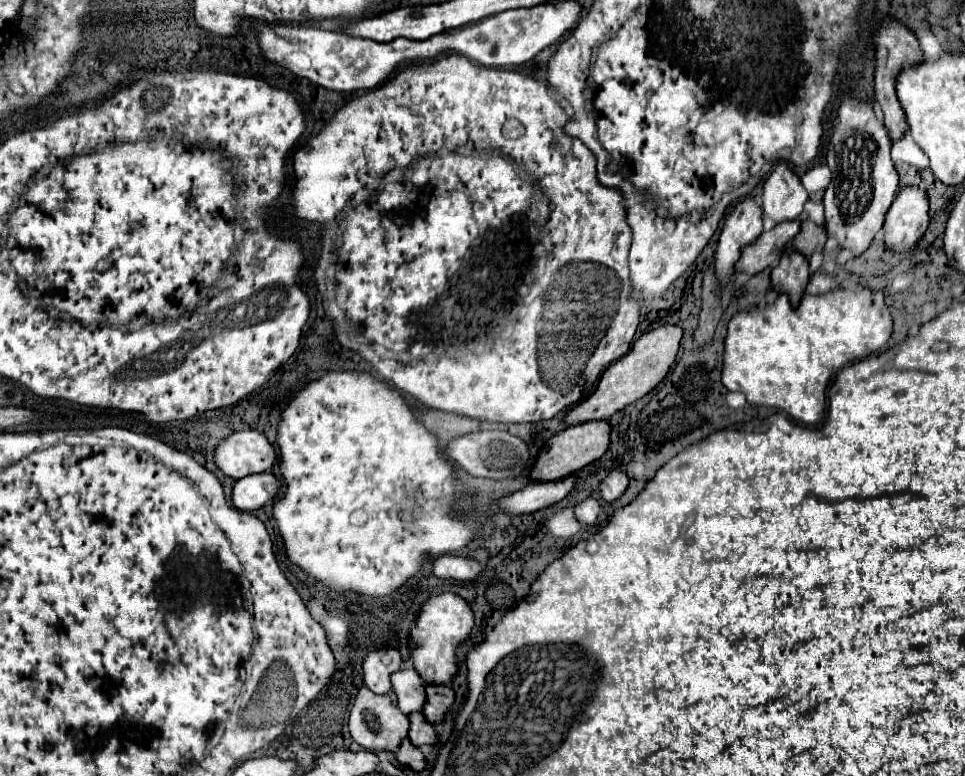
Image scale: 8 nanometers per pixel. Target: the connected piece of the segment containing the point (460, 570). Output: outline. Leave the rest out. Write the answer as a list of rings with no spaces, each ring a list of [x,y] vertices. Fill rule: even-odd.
[[[438,555],[432,561],[432,573],[442,579],[458,579],[458,581],[470,581],[476,579],[482,571],[482,565],[474,559],[460,557],[460,555]]]

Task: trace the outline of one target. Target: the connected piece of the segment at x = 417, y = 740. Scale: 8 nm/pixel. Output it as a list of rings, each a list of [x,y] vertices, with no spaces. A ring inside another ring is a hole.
[[[410,713],[410,731],[408,731],[408,739],[412,741],[412,745],[420,747],[420,745],[432,745],[436,743],[436,733],[432,729],[432,725],[422,717],[422,713]]]

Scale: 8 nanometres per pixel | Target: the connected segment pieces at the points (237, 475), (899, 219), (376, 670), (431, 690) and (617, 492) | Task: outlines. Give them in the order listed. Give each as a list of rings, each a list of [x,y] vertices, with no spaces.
[[[238,431],[226,437],[214,455],[216,465],[234,479],[242,479],[254,473],[270,471],[278,457],[274,447],[260,431]]]
[[[912,185],[904,187],[888,209],[884,223],[884,243],[896,251],[910,251],[928,229],[928,195],[924,189]]]
[[[392,647],[370,651],[364,657],[364,663],[362,663],[364,685],[370,691],[374,691],[374,693],[388,693],[388,691],[392,691],[390,673],[400,669],[400,663],[402,663],[402,657]]]
[[[426,685],[426,703],[424,703],[424,717],[430,723],[440,723],[446,711],[454,703],[454,691],[446,685]]]
[[[614,469],[600,481],[600,495],[604,501],[614,501],[626,491],[626,487],[628,487],[628,475]]]

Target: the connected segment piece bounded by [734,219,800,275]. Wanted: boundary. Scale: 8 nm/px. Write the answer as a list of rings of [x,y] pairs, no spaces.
[[[800,219],[794,221],[782,221],[770,231],[764,231],[754,243],[742,249],[740,259],[734,265],[734,271],[740,275],[756,275],[764,271],[768,265],[778,261],[782,249],[794,239],[794,235],[800,231]]]

